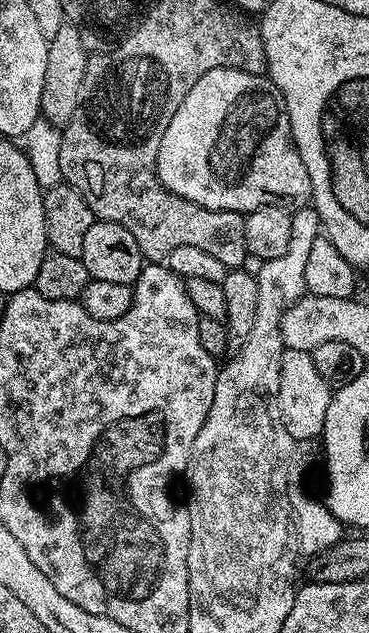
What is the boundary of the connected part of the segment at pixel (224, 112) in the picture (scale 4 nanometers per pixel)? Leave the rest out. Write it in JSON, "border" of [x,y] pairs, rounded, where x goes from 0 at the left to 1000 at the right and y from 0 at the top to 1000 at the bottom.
{"border":[[[640,106],[566,109],[566,115],[556,115],[556,122],[545,122],[545,128],[534,128],[534,134],[523,134],[523,141],[512,141],[512,147],[501,147],[501,160],[491,160],[491,166],[480,166],[480,179],[469,179],[469,191],[458,191],[458,204],[447,204],[447,216],[436,216],[436,235],[425,235],[425,261],[420,265],[425,267],[425,280],[447,299],[458,299],[512,324],[577,330],[580,333],[667,336],[694,333],[699,327],[715,327],[732,321],[799,330],[829,322],[843,313],[837,273],[827,273],[827,261],[805,242],[799,226],[789,221],[789,199],[778,183],[778,169],[767,163],[767,148],[745,139],[743,131],[721,117],[688,118]]]}

